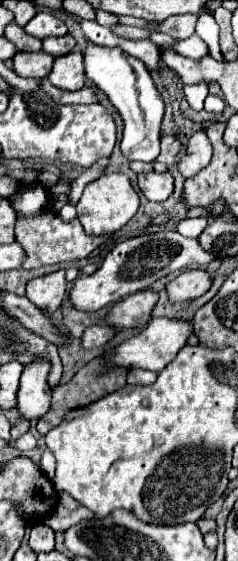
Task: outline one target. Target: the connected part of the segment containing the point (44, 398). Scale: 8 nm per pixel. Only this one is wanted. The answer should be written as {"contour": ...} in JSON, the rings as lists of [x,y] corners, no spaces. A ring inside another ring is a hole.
{"contour":[[[34,360],[26,366],[18,390],[18,414],[24,420],[38,420],[50,410],[50,386],[46,384],[48,376],[46,360]]]}

